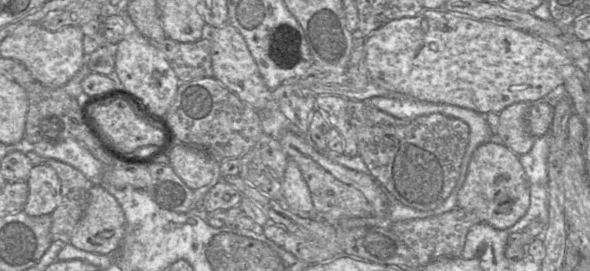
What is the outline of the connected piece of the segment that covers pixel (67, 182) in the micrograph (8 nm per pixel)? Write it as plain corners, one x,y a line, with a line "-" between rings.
29,151
26,156
33,165
51,166
60,178
61,202
51,215
51,237
54,242
68,244
84,215
94,184
81,171
67,163
46,159
35,151

